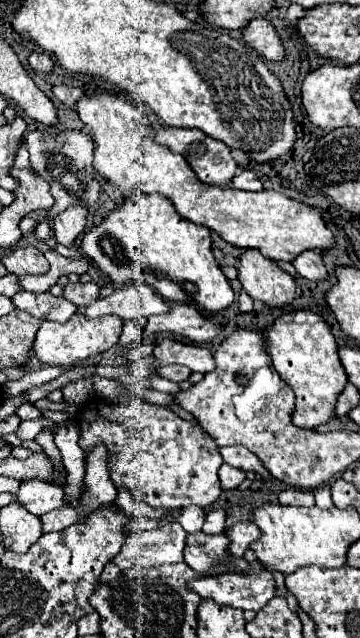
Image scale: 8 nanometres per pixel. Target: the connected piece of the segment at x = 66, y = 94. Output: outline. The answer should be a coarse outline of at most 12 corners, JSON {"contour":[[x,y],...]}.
{"contour":[[54,86],[54,96],[68,108],[84,96],[76,86]]}

